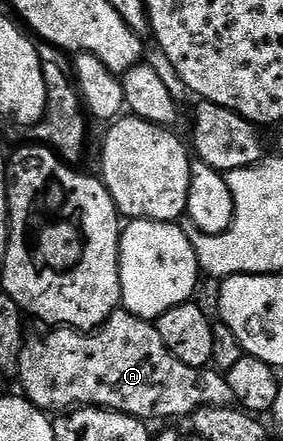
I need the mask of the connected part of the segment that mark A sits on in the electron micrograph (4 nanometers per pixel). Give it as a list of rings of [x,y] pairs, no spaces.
[[[116,311],[98,329],[88,333],[66,327],[55,327],[50,332],[48,337],[35,333],[24,340],[17,370],[22,396],[48,415],[59,415],[76,407],[94,407],[128,413],[151,423],[154,417],[187,419],[198,409],[235,405],[235,396],[233,391],[229,391],[224,374],[211,367],[198,369],[181,363],[181,359],[174,357],[165,347],[158,328],[152,322],[129,312]]]

